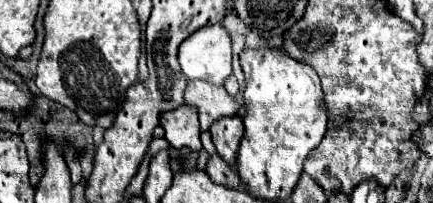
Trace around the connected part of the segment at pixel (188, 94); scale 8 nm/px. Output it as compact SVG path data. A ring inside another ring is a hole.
M189 81L185 89L185 101L201 101L201 129L209 131L209 127L225 117L235 115L241 103L237 97L231 97L225 87L211 85L205 81Z

